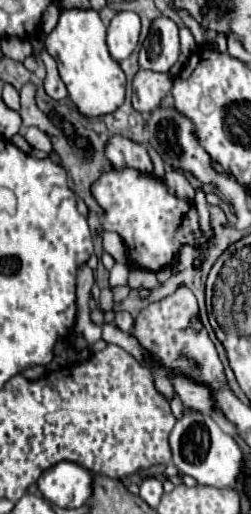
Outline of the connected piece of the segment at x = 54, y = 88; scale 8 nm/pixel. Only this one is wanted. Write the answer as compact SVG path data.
M41 49L37 53L37 57L45 63L45 69L47 69L47 77L45 77L45 93L53 99L65 99L67 97L67 89L65 89L65 83L61 81L59 73L57 73L57 63L55 59L45 51Z

